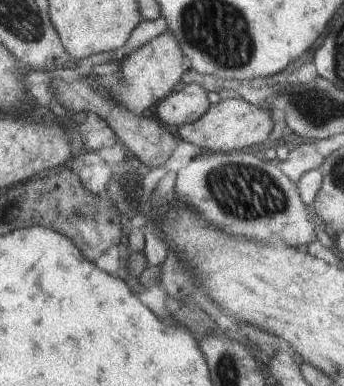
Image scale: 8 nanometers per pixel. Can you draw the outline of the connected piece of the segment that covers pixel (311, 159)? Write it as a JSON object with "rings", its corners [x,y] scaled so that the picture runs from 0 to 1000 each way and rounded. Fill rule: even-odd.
{"rings":[[[907,368],[858,378],[837,391],[831,412],[805,433],[843,469],[860,479],[869,459],[901,440],[922,440],[939,409]]]}

